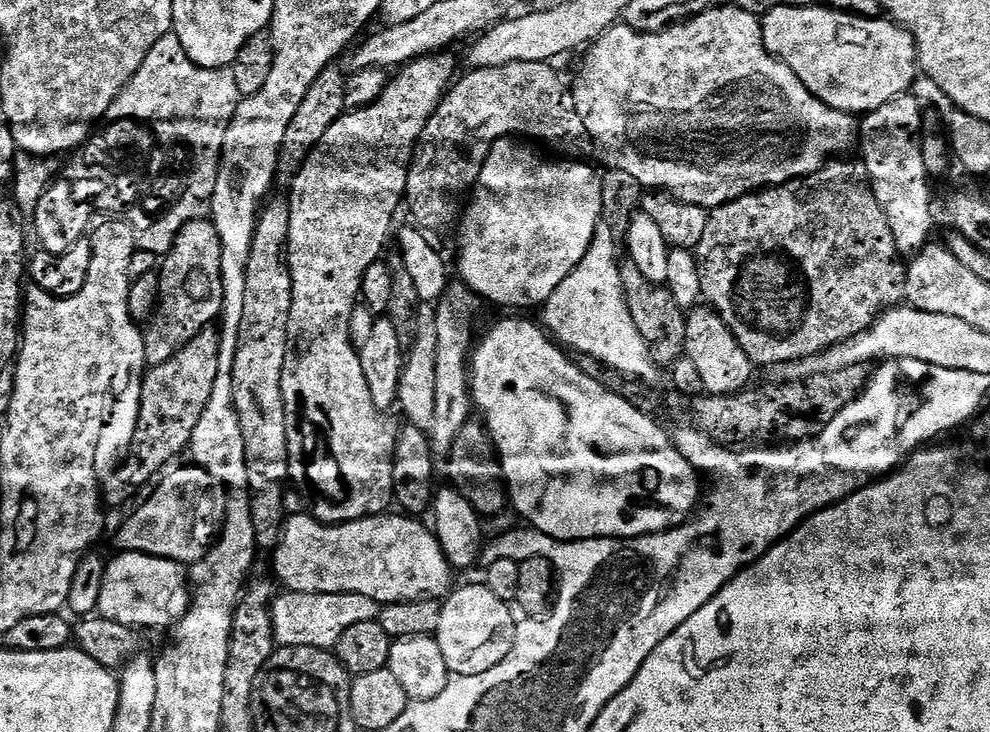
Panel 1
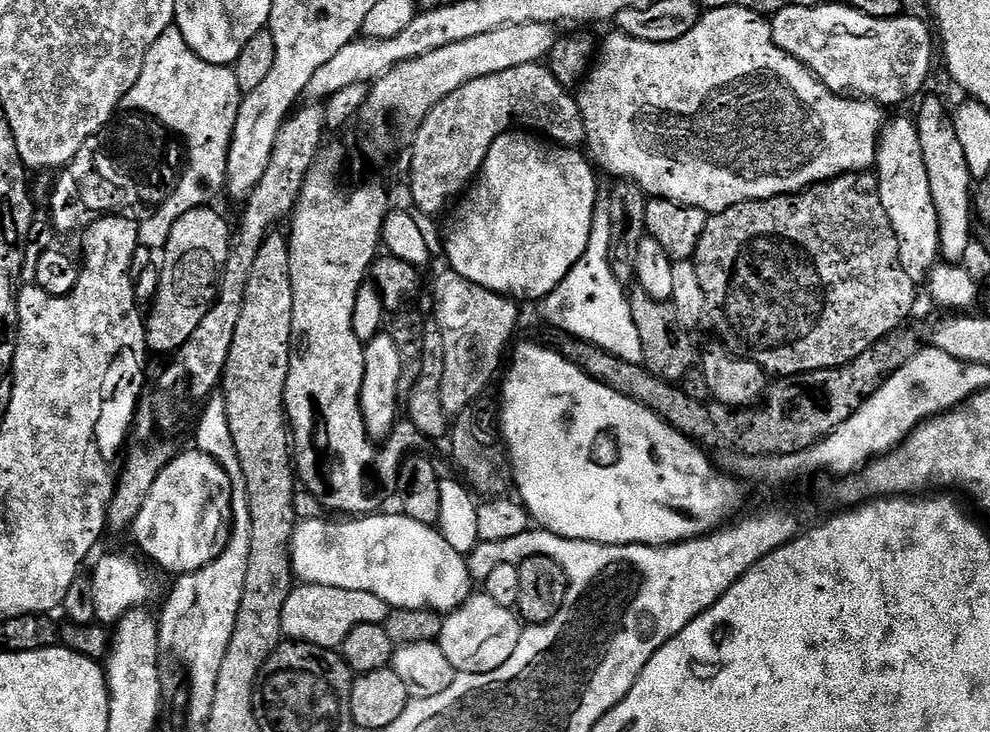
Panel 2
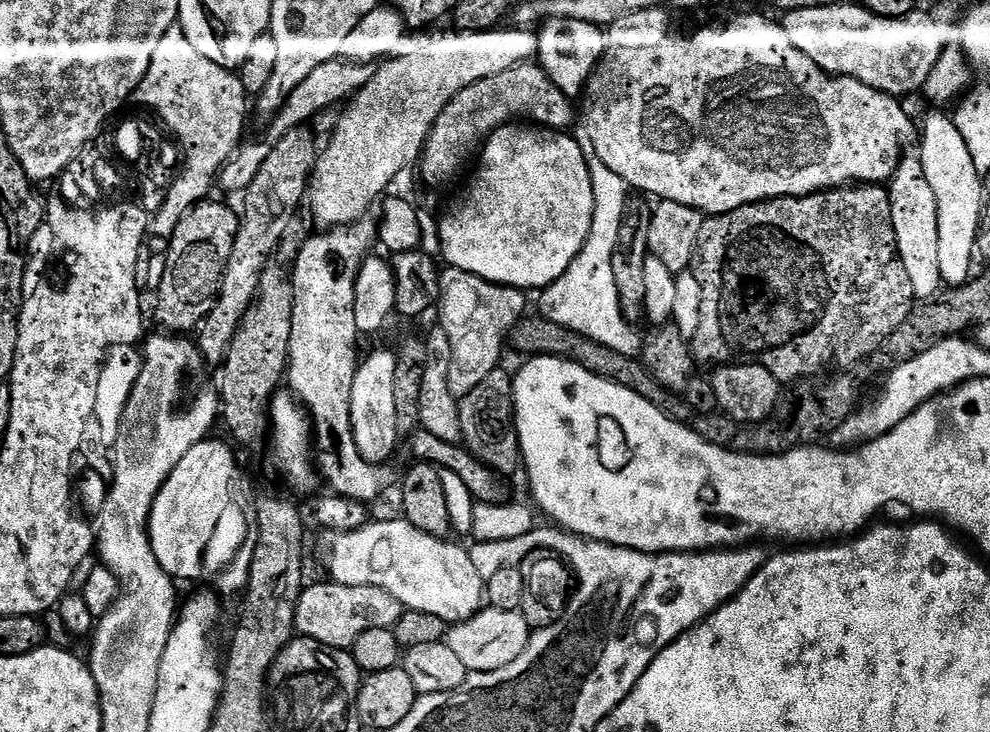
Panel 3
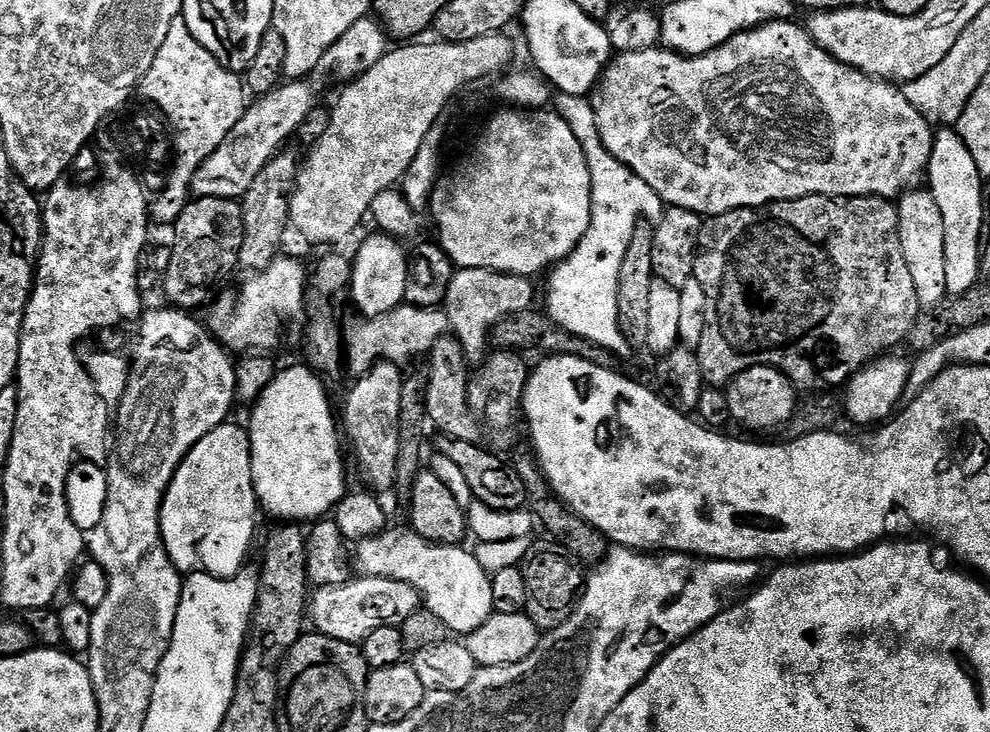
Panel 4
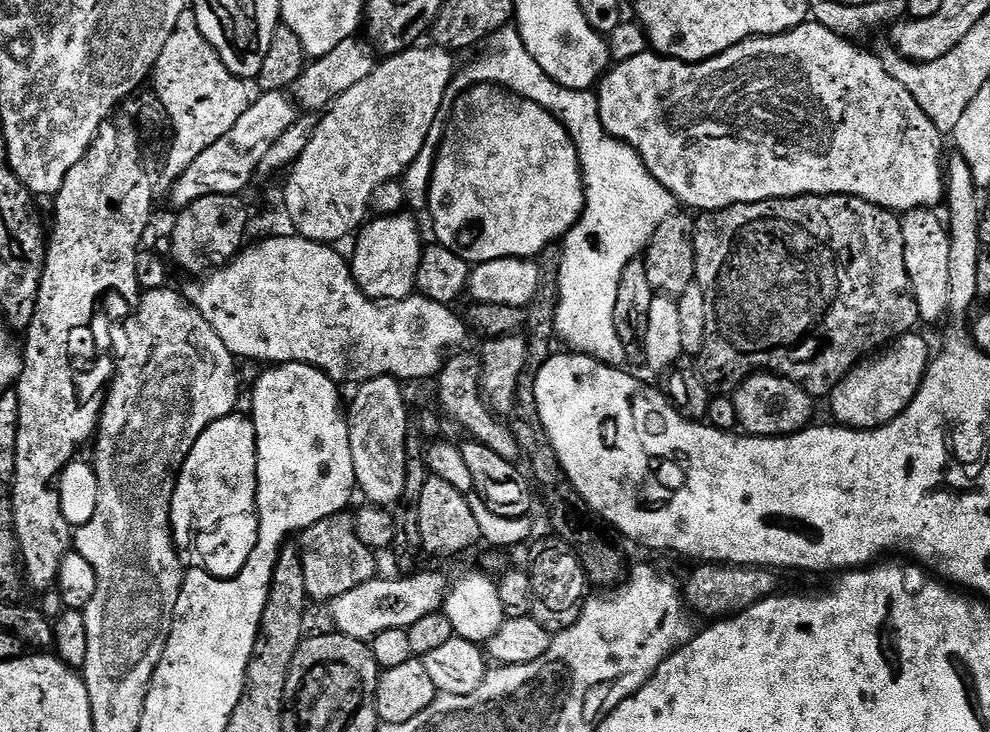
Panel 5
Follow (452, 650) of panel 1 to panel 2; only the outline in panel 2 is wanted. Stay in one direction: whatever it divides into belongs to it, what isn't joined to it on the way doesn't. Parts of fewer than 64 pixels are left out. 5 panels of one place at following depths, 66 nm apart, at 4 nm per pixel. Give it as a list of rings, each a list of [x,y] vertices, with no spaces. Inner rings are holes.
[[[473,594],[462,607],[444,616],[438,643],[442,654],[446,654],[450,666],[454,666],[457,673],[465,676],[490,674],[490,670],[498,670],[498,666],[502,666],[502,662],[507,662],[510,654],[518,650],[521,631],[522,621],[513,609],[498,606],[498,602],[489,596]]]

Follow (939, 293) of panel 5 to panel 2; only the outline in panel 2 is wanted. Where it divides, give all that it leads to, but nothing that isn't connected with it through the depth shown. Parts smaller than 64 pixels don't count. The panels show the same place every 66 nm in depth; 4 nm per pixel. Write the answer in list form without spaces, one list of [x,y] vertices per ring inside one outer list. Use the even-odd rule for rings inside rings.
[[[911,115],[889,119],[880,129],[874,175],[880,181],[880,197],[886,218],[890,218],[890,226],[894,226],[894,234],[898,238],[898,258],[912,280],[923,281],[941,259],[940,223],[930,194],[930,174],[926,174],[922,142]]]

